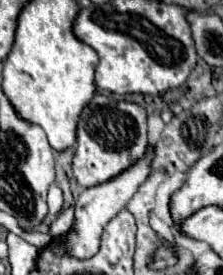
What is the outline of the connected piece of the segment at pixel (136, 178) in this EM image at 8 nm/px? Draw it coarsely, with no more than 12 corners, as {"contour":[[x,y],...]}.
{"contour":[[151,153],[83,189],[73,227],[53,239],[75,259],[99,251],[103,227],[149,175]]}

